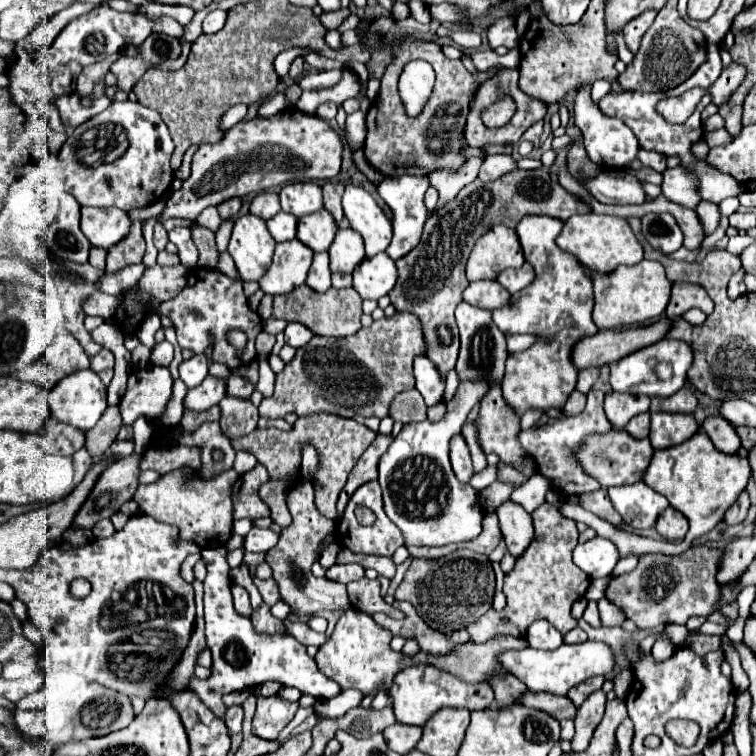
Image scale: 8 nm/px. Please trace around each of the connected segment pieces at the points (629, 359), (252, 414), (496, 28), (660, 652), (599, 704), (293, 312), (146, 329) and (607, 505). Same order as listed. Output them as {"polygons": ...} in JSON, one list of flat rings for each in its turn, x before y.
{"polygons":[[[664,338,652,346,646,346,634,354,628,354,626,358,614,362,610,366,610,384,612,390,620,393,630,393,634,395,658,396,658,398,668,398,676,394,680,388,686,384,686,374,692,366,694,354,686,342,670,340]],[[226,396,218,406,222,410,220,428,226,436,240,438,250,434,256,428,256,422,260,416,258,416,258,408,250,400]],[[508,16,498,18,488,28,488,44,490,44,492,50,496,50,498,46,516,48,516,28,514,28,514,22]],[[654,642,652,658,654,658,654,662,664,662,674,654,674,650,676,650,676,646,670,642]],[[602,690,590,694,586,702,578,708,576,716,576,734,572,738,572,750,574,752,584,752,590,744,590,738,594,734,594,728,600,724,604,716,604,706,606,706,606,694]],[[300,286,290,294,276,296,272,310,274,310,272,314,274,318,302,322,304,326,314,330,314,334,320,334,320,336,350,336,360,330,362,298,354,288,344,288,344,290,330,288,326,294,318,294,308,286]],[[148,314,148,316,144,318,144,322,140,324,140,342,152,348,152,346,154,346,154,334,156,334,158,328,160,328,160,318,158,318,158,314]],[[600,488,598,492,582,494,582,496,580,496,580,504,582,504,584,510,594,512,596,516,608,520,608,522,614,524,614,526,618,526,618,524,622,522,620,514,614,510,614,506,612,506,612,502,610,502,610,498,608,498,608,492,606,492,604,488]]]}

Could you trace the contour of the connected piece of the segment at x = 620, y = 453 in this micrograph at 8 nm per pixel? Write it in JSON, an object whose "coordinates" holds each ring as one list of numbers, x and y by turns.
{"coordinates":[[612,430,606,436,590,436,584,442,584,448,578,452,578,458,584,466,584,470,596,478,604,488,610,486,624,486,624,484,634,484,640,482,650,460,652,460,654,448,650,440,636,440,624,430]]}

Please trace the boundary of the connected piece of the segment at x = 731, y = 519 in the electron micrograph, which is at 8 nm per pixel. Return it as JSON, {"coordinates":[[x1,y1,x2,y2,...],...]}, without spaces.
{"coordinates":[[744,492,744,494,740,494,738,502,728,508,728,512,726,512,726,516,724,516,724,524,734,526,734,524,744,522,744,518,746,518,746,514,748,514,748,508,750,508,750,500,748,500,748,494]]}

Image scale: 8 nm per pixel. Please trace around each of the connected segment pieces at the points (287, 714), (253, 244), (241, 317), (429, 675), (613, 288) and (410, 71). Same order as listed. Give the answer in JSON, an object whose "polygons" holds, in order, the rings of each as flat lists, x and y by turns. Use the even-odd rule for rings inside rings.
{"polygons":[[[258,696,258,706,252,722,252,732,266,740,276,740,278,734,288,726,298,710,298,702,288,702,282,696]],[[252,214,240,216,234,222,232,238,228,244,228,252,234,258,238,274,242,280,260,280,262,274,270,268,272,254,274,254,274,238,262,218]],[[192,270,188,274,188,284,186,288,172,298,170,302,162,302,158,314,168,316,174,326,176,326,176,334,178,334,178,344,182,348,190,348,194,354,198,352,206,352,210,346,210,334,214,336,214,346,212,346,212,362,220,362,224,366,228,366,230,370,236,370,244,364,250,364,256,358,256,350,254,350,254,340,258,336,258,332,262,332,262,320,260,316,248,306,248,298,244,296,242,290,242,280,236,278,228,278,226,274,222,274,220,270],[230,330,242,330,248,336,248,344,238,350,236,346,232,346,228,342,228,332]],[[416,664,416,666,404,668,394,678,394,684,390,688,390,698,394,700,392,706,394,706,396,720,400,724,424,726,430,720,430,716,434,716,442,708,466,708,470,712,486,710,494,702,494,690,490,690,488,684,466,684,434,666]],[[642,260,636,266,618,266,610,274,598,274,596,270,588,270,588,266,582,266,582,268,594,286,592,318,600,330,618,328,626,324,638,324,648,318,656,318,666,310,670,302,672,284,668,282,664,274,664,266,660,262]],[[412,60,404,66,398,80,398,88,400,98,410,116,420,114,426,98,432,92,432,86,434,86,434,70,428,62]]]}

